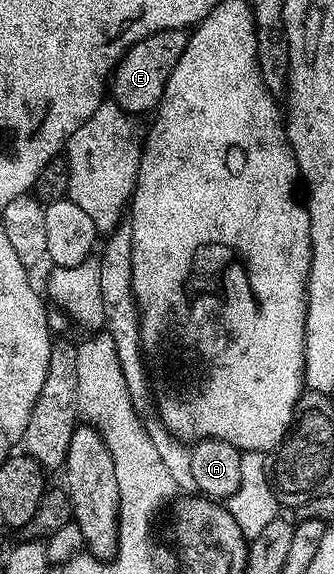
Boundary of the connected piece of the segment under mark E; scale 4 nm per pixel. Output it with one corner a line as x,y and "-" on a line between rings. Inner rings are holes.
166,29
165,32
151,33
131,46
115,65
109,79
109,94
116,105
135,116
139,112
156,109
163,98
165,84
168,83
173,68
184,54
188,37
184,29

